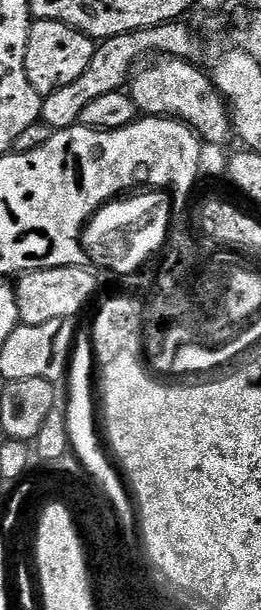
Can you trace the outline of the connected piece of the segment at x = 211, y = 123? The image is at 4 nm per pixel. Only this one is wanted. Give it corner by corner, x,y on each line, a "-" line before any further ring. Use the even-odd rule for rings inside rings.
161,57
150,63
153,64
150,67
142,66
131,79
133,104
142,116
179,119
188,127
192,127
206,144
225,143
229,135
231,139
229,108
225,106
225,100
217,91
212,78
206,72
204,75
197,68
196,62

